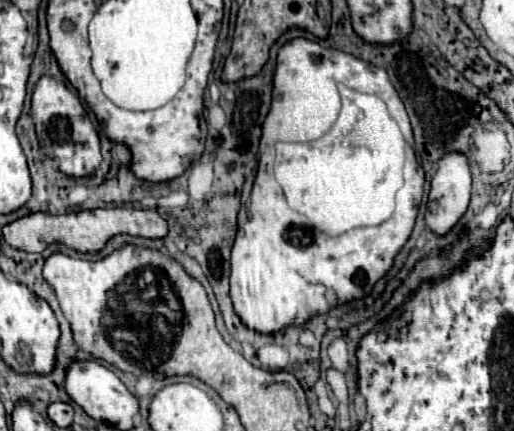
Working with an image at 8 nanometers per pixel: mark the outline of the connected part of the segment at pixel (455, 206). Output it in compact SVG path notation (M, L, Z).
M447 154L443 162L439 162L439 170L431 180L431 192L429 192L429 204L425 212L425 224L431 232L437 236L445 236L451 232L451 228L459 222L459 218L465 214L469 206L469 194L471 194L471 172L467 158L463 154Z

